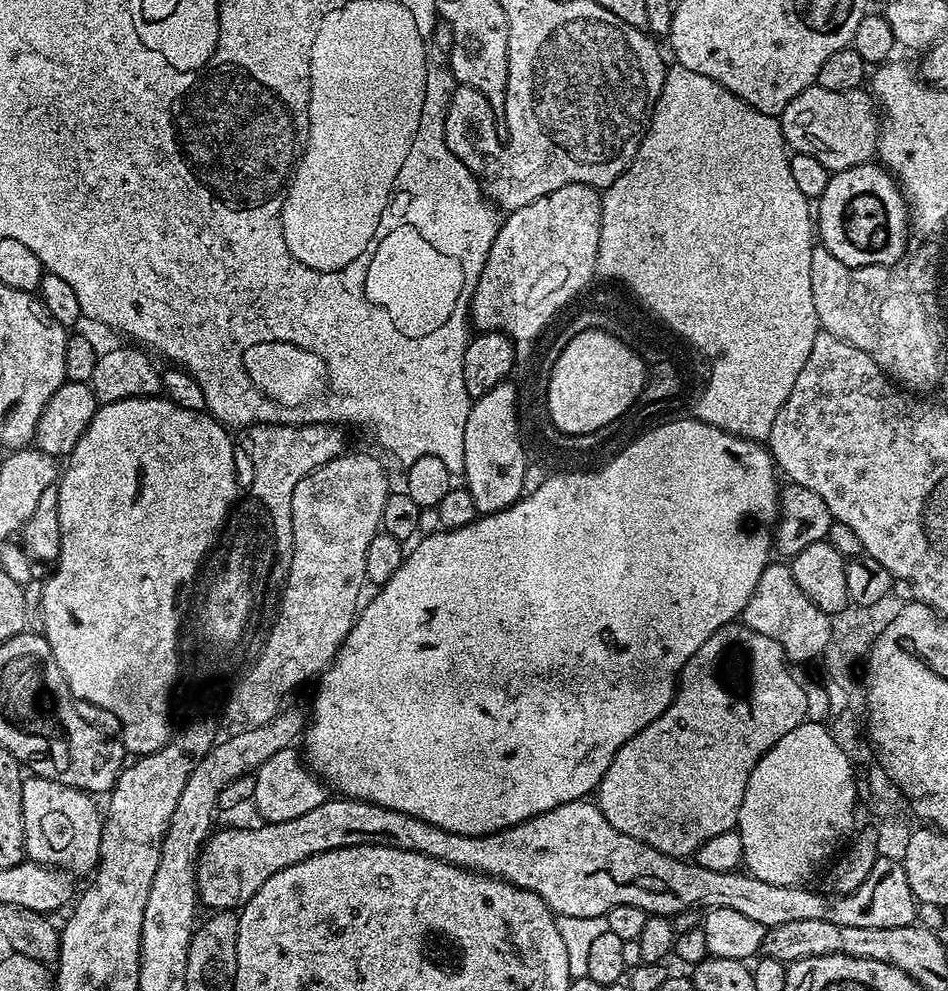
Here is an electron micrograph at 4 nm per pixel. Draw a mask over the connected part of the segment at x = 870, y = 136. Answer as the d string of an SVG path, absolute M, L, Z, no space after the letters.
M815 86L807 88L786 106L778 119L789 149L818 158L830 174L867 164L877 155L882 116L875 99L863 87L845 92Z

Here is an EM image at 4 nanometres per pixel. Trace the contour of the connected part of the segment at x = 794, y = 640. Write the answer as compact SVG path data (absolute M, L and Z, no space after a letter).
M769 562L762 570L762 578L758 578L758 586L744 607L742 623L766 638L774 638L774 642L783 646L784 655L789 661L823 657L826 642L830 642L832 633L832 617L818 610L818 606L802 592L802 586L794 580L787 563Z

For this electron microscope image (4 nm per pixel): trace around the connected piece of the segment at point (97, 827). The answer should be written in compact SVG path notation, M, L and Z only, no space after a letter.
M29 775L24 780L22 786L22 822L24 823L24 855L31 863L42 864L49 868L57 870L63 870L65 873L73 874L72 872L88 872L91 873L95 869L100 859L100 842L102 839L102 812L96 809L96 804L89 793L84 792L80 788L71 788L66 786L62 782L54 782L53 780L47 780L41 776Z

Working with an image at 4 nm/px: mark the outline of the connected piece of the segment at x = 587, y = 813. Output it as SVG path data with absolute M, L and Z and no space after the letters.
M325 799L324 803L314 806L314 810L306 810L306 814L301 814L299 818L290 818L290 822L264 822L261 828L224 828L221 832L213 831L204 841L200 855L196 857L196 891L199 903L203 907L205 904L208 910L239 910L247 900L254 898L258 890L262 890L262 882L266 882L266 878L274 878L274 874L278 874L278 870L286 870L286 866L294 866L314 854L322 854L335 848L381 844L391 848L411 848L414 852L445 860L448 864L457 864L460 868L506 880L509 884L538 894L553 913L560 916L598 918L607 916L614 906L638 906L651 915L669 918L688 908L729 908L738 910L738 914L746 914L746 918L754 918L754 922L758 922L766 930L780 926L782 922L796 922L798 918L818 918L834 922L838 926L879 928L917 923L918 901L910 890L904 865L901 861L884 856L877 858L870 874L866 874L858 890L827 896L824 892L811 892L804 888L808 886L774 886L768 880L759 880L757 876L744 870L706 870L702 865L687 859L668 856L638 838L630 838L630 834L622 834L622 830L614 830L614 826L606 822L600 807L587 799L566 802L526 822L516 824L513 828L503 828L488 836L463 836L447 832L430 822L422 822L422 818L407 816L398 810L370 804L366 800L335 799Z

